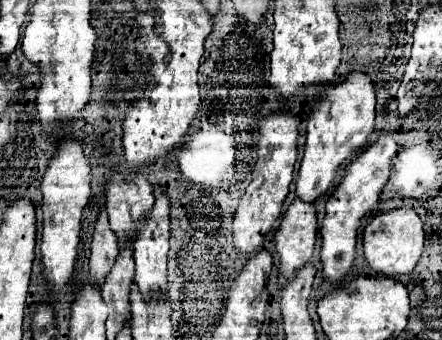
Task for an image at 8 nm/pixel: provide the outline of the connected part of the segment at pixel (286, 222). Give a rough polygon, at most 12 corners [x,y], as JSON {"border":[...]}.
{"border":[[296,198],[274,234],[280,286],[312,258],[318,218]]}

